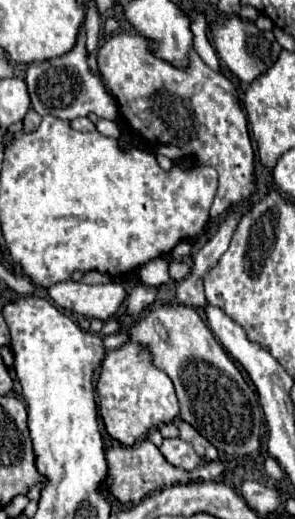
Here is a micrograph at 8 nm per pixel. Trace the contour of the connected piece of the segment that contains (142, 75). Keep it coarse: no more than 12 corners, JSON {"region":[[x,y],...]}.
{"region":[[135,32],[99,48],[127,124],[219,174],[211,222],[255,194],[235,86]]}

